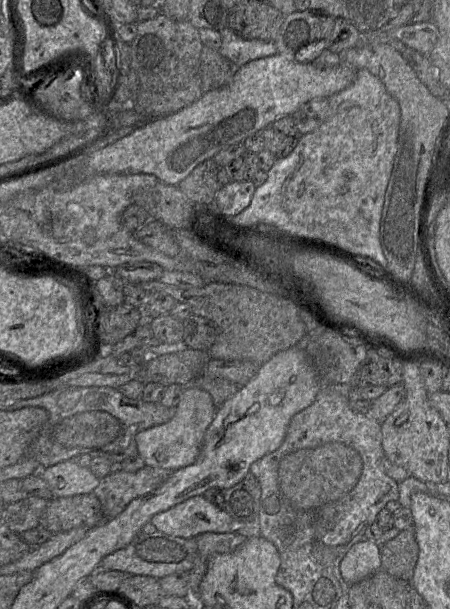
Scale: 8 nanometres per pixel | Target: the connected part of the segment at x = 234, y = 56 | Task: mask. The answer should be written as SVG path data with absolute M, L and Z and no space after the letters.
M229 27L219 32L221 34L220 54L238 67L252 60L278 53L274 41L243 39L236 35Z

